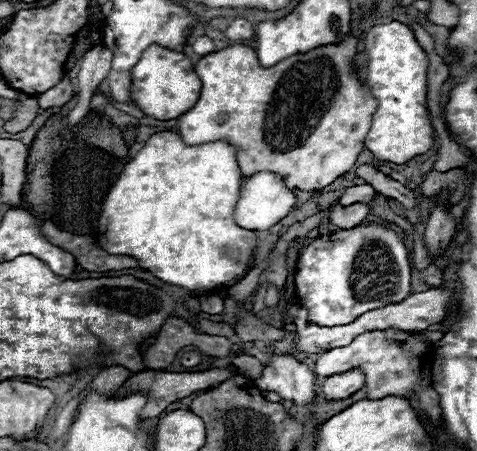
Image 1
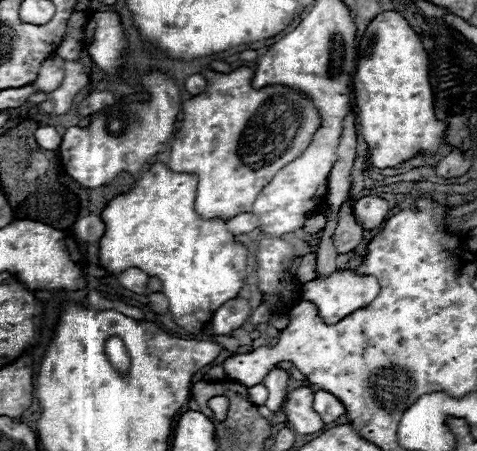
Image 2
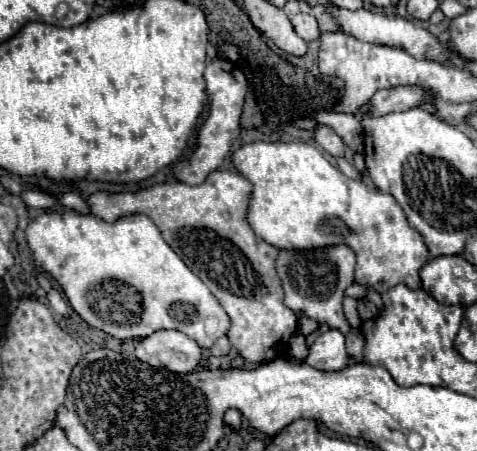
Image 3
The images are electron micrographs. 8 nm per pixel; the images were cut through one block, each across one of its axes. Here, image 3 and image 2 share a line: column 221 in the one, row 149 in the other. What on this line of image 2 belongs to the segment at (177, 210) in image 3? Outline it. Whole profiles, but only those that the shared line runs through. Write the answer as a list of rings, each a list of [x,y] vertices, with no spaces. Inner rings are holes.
[[[238,68],[230,74],[206,70],[204,76],[208,78],[208,90],[182,104],[182,124],[174,134],[166,166],[172,172],[198,176],[196,212],[202,220],[228,220],[236,214],[250,212],[258,192],[276,176],[276,172],[306,150],[312,140],[312,134],[320,126],[320,118],[308,98],[286,86],[254,90],[252,68]]]

